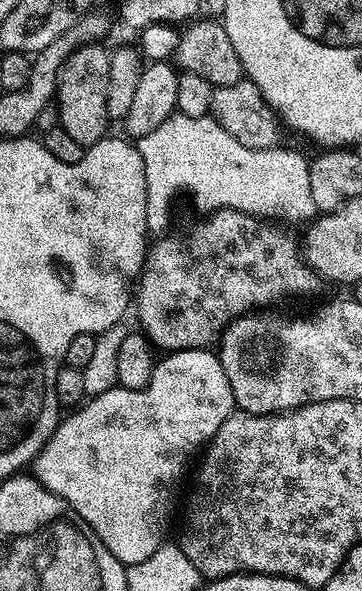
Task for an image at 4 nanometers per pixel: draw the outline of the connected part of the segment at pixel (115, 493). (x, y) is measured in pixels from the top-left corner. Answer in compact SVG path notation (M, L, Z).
M179 348L163 356L166 357L155 363L148 386L140 390L119 386L89 397L81 407L71 411L32 462L37 480L49 492L68 501L73 515L98 535L102 548L127 566L144 562L144 558L152 558L160 550L167 539L166 527L174 516L178 487L186 476L190 459L205 449L236 408L227 375L213 351Z

